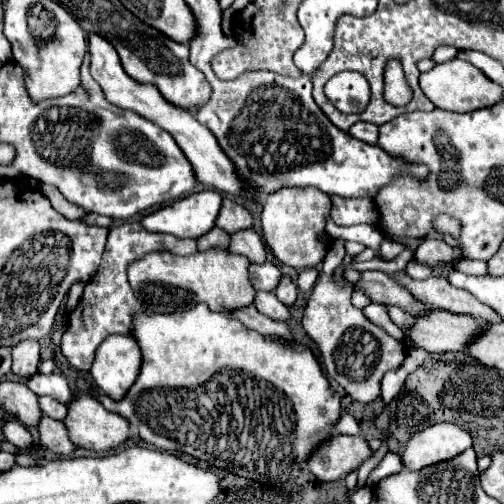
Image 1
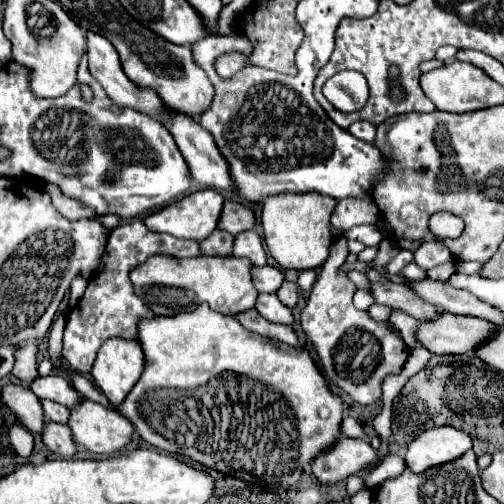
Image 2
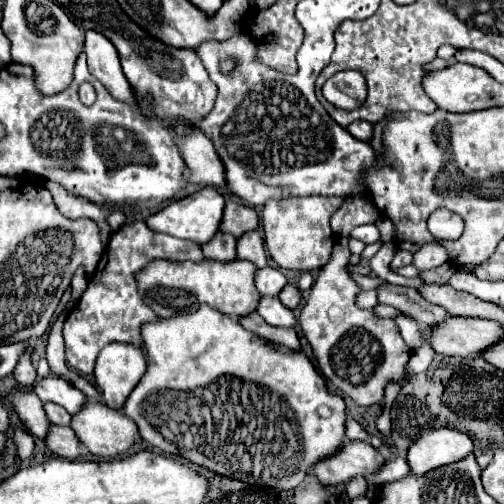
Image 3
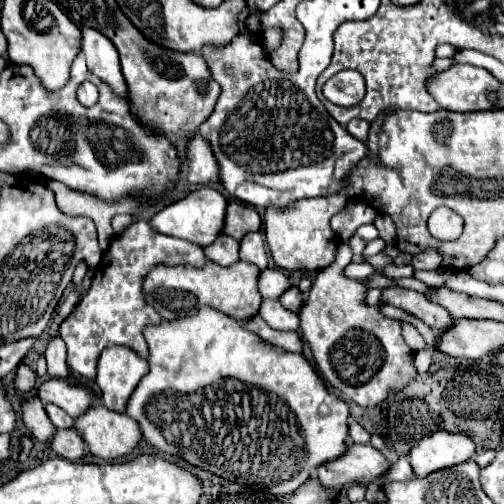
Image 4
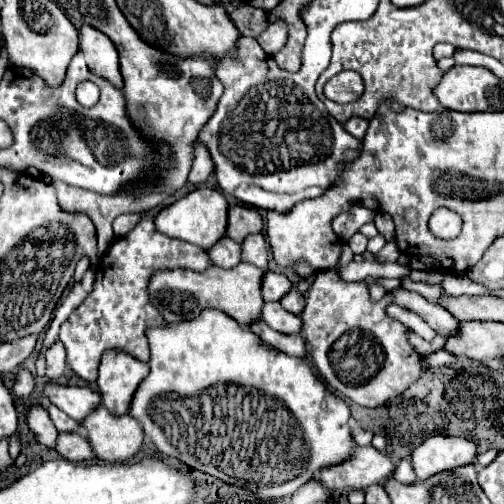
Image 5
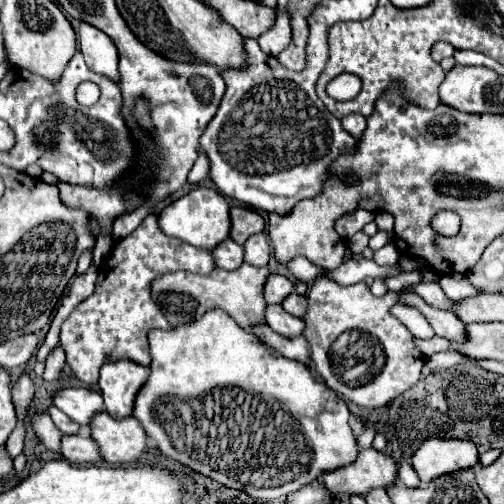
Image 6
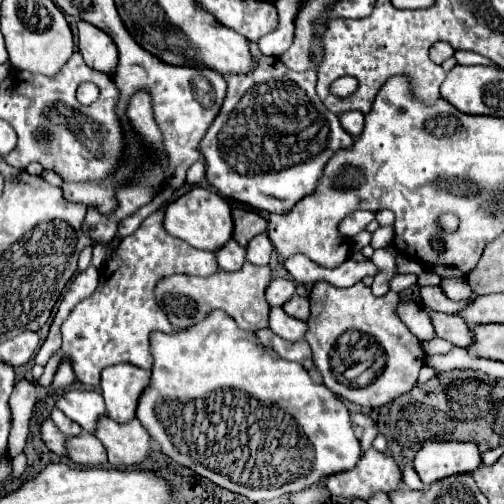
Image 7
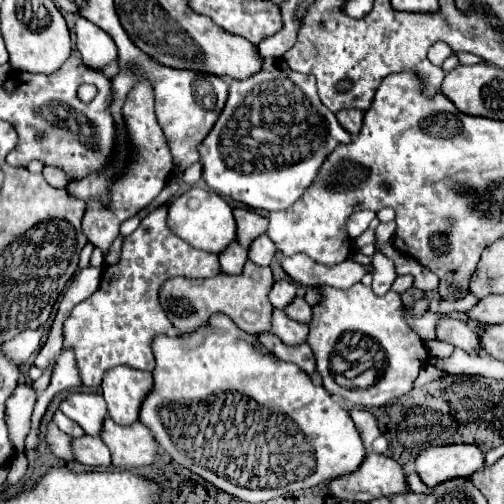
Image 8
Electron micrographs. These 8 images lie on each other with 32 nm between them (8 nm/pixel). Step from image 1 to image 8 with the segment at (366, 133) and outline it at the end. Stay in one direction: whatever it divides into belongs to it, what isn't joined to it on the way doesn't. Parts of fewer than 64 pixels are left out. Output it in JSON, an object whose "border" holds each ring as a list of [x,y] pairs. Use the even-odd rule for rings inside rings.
{"border":[[[342,110],[342,112],[336,114],[336,118],[338,118],[338,122],[342,124],[344,130],[348,130],[352,136],[356,136],[360,132],[364,114],[360,110]]]}

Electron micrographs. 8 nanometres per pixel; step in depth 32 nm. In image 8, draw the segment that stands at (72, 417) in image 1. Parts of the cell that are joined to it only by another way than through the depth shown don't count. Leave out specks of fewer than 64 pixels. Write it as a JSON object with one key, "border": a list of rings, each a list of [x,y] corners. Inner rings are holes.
{"border":[[[106,418],[104,428],[100,430],[100,440],[108,446],[112,464],[116,468],[138,468],[152,464],[158,446],[150,430],[142,424],[130,424],[130,426],[120,426],[114,420]]]}

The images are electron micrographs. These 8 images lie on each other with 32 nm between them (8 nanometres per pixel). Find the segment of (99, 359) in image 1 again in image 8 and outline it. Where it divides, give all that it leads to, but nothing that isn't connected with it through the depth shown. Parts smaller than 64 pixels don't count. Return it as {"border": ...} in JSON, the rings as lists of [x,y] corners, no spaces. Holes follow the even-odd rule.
{"border":[[[110,368],[102,380],[102,394],[108,404],[108,416],[116,424],[138,420],[138,408],[152,388],[152,374],[136,368]]]}

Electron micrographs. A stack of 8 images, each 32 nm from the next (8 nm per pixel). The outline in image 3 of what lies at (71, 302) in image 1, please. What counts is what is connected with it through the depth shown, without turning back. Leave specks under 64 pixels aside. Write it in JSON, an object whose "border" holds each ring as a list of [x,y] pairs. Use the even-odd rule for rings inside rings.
{"border":[[[80,268],[78,274],[74,274],[74,278],[72,278],[72,298],[74,298],[74,300],[80,298],[82,292],[86,290],[86,286],[88,286],[88,280],[86,280],[86,276],[84,276],[84,270]]]}

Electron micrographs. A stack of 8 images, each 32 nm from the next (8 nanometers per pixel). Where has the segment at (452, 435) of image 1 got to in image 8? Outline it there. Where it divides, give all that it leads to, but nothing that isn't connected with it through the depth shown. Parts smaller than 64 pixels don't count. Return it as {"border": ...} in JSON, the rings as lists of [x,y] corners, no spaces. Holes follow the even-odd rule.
{"border":[[[476,444],[426,446],[416,458],[416,472],[426,486],[436,486],[450,478],[470,478],[484,466],[484,454]]]}

